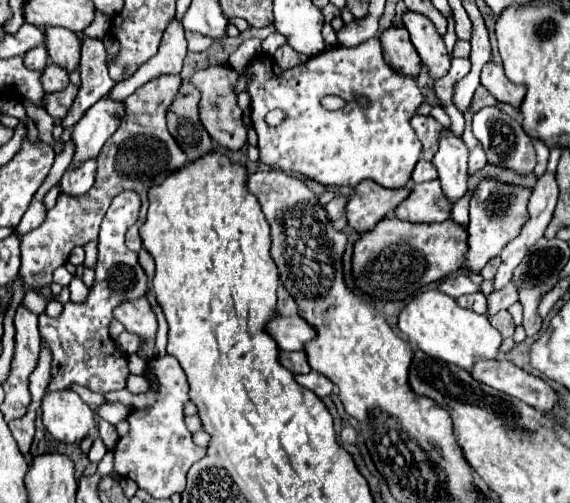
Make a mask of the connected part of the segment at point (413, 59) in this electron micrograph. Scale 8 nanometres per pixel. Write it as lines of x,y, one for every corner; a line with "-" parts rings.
389,27
381,33
381,49
387,65
401,75
417,77
421,71
421,59
411,45
409,33
403,27

